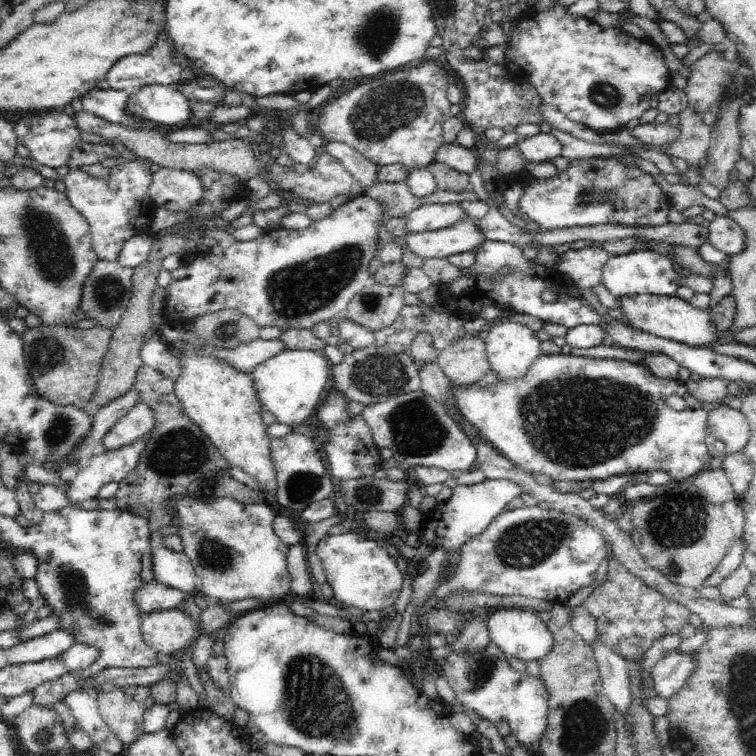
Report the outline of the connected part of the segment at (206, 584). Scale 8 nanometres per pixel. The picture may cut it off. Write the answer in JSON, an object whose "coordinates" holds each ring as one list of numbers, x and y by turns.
{"coordinates":[[190,494,172,500,172,522,180,526,178,536,194,567,202,596,223,603,246,598,278,600,290,592,292,577,286,562,289,545,274,532,276,514,270,506,242,503,234,497,201,499]]}

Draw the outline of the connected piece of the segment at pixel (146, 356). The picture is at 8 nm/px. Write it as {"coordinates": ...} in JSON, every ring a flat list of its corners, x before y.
{"coordinates":[[162,337,151,338,143,342,140,346,140,358,142,364,153,367,174,382,181,378,180,359,164,345]]}

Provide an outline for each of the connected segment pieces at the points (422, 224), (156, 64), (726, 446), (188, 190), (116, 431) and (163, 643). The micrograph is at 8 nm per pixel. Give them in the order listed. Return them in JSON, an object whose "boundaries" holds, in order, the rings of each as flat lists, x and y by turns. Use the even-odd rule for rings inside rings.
{"boundaries":[[[456,202,424,204,408,216,406,233,412,235,425,231,442,230,442,227,453,225,468,217,468,214]],[[161,37,148,52,120,58,104,78,110,88,124,90,128,95,148,85,173,86,180,80,182,68,173,62,169,48]],[[715,405,707,412,707,435,705,443,713,457,723,457,728,453,742,452,750,438,750,425,741,410,730,408,728,405]],[[155,168,148,194,154,204,172,211,190,210,201,201,202,181,189,170]],[[136,403,103,436,101,451,116,450,138,440,143,434,152,431,156,417,148,403]],[[177,608,143,614,140,630,146,644,168,655,184,648,195,633,192,617]]]}

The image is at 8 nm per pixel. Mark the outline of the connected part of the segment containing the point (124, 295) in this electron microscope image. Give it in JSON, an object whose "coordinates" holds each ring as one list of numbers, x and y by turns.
{"coordinates":[[99,261,83,285,81,310,87,318,96,320,98,326,110,327,113,332,130,306,134,290,133,274,134,270,120,266,118,262]]}

